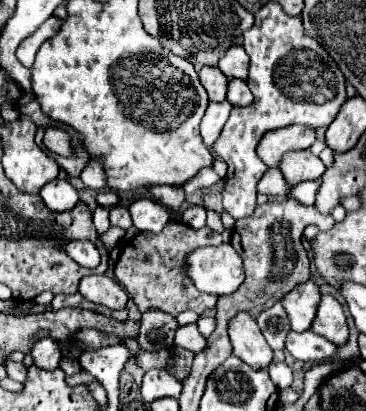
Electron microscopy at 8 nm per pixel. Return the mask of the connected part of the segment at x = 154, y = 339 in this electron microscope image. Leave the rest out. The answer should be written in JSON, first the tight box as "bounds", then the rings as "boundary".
{"bounds":[138,308,178,352],"boundary":[[[150,308],[142,314],[138,344],[146,352],[158,352],[174,344],[176,328],[178,328],[176,318],[172,318],[170,314],[158,312],[156,308]]]}

